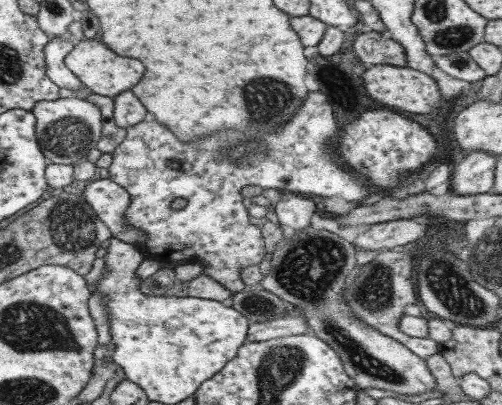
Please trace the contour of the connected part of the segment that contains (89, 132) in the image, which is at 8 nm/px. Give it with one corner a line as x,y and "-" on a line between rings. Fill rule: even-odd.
70,96
66,99
56,99
53,101
37,102
31,112
35,118
35,136
38,143
39,151
42,156
50,163
60,165
78,165
84,161
88,152
95,149
96,142
101,135
101,114
96,106
88,101
77,99
75,96

